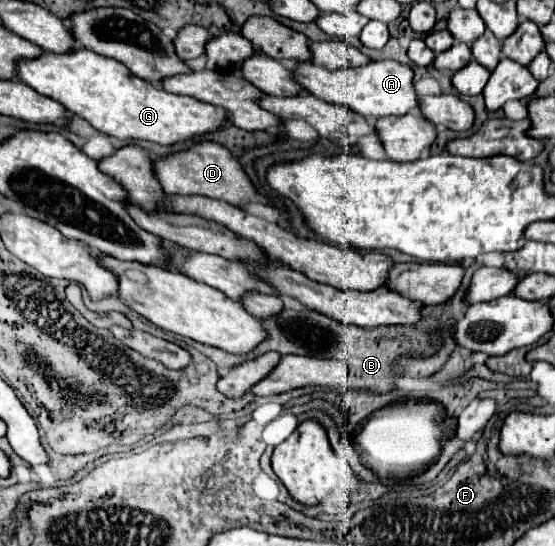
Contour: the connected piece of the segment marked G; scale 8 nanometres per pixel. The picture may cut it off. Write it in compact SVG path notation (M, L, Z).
M88 49L66 55L46 51L44 57L22 61L18 65L18 77L40 95L62 103L70 113L86 119L98 131L118 139L146 139L158 145L176 145L228 125L224 109L168 93L158 85L138 79L122 63Z

